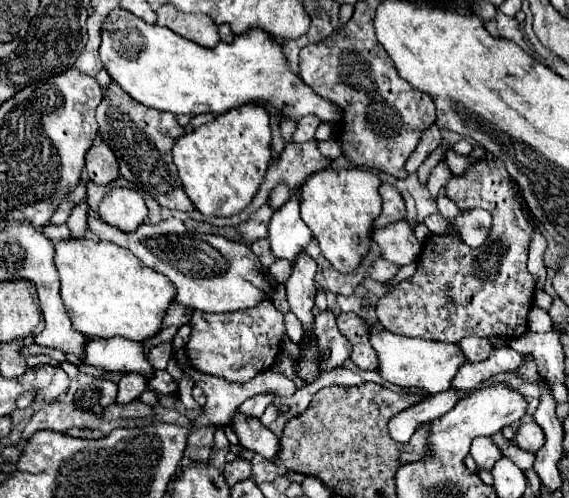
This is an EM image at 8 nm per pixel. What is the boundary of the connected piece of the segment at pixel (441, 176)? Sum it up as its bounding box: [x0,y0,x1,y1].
[427,162,452,199]

